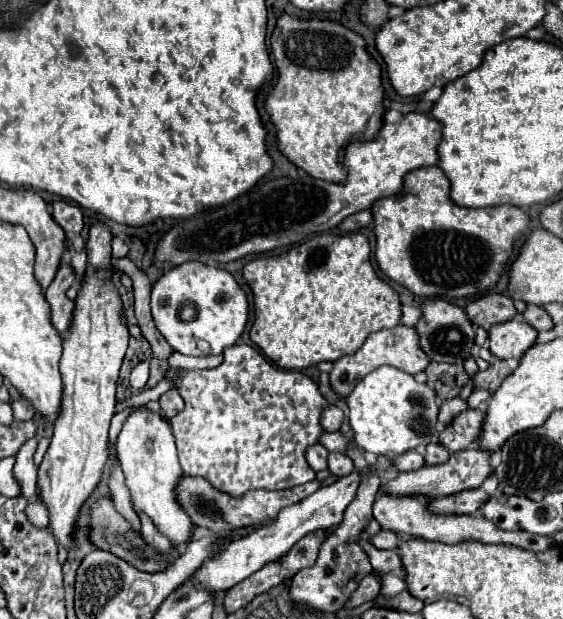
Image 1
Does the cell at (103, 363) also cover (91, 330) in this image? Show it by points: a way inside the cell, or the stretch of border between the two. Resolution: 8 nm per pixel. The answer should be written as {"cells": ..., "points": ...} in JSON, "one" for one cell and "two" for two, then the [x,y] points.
{"cells":"one","points":[[98,346]]}

